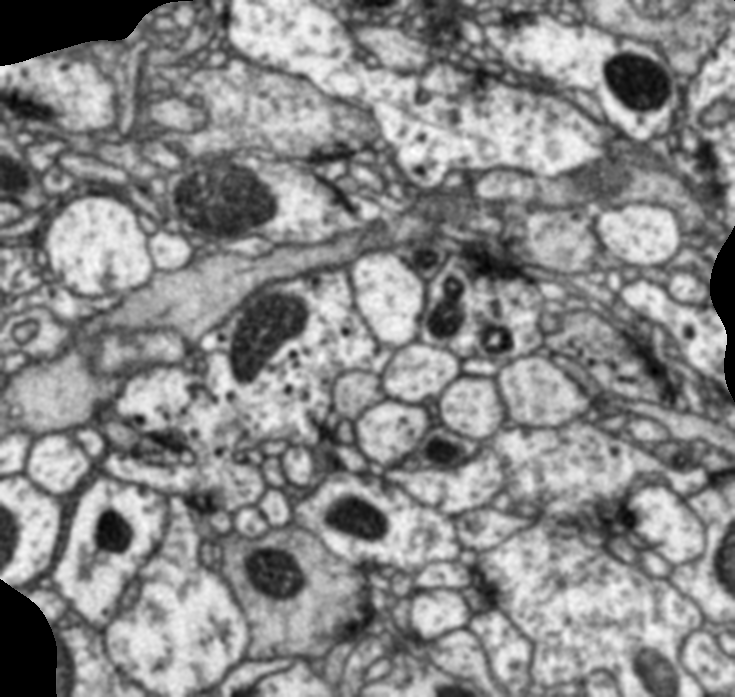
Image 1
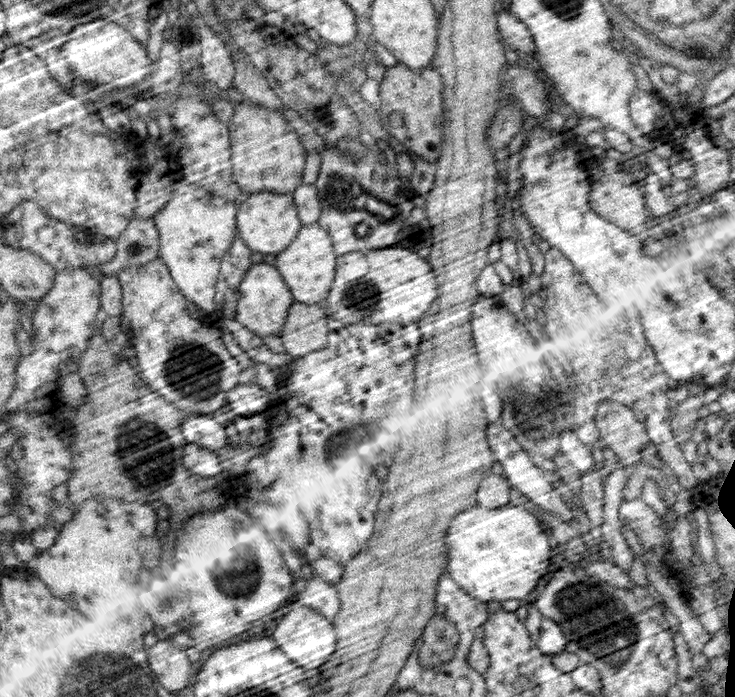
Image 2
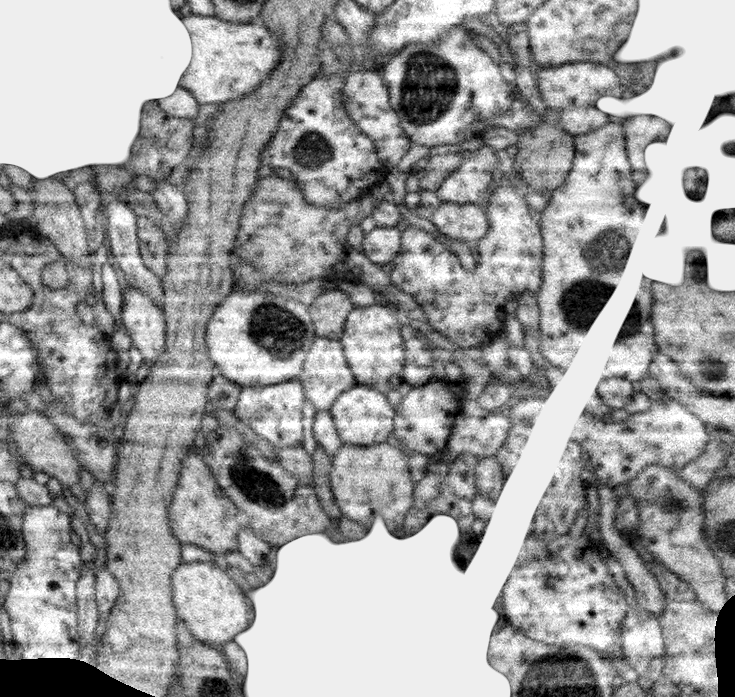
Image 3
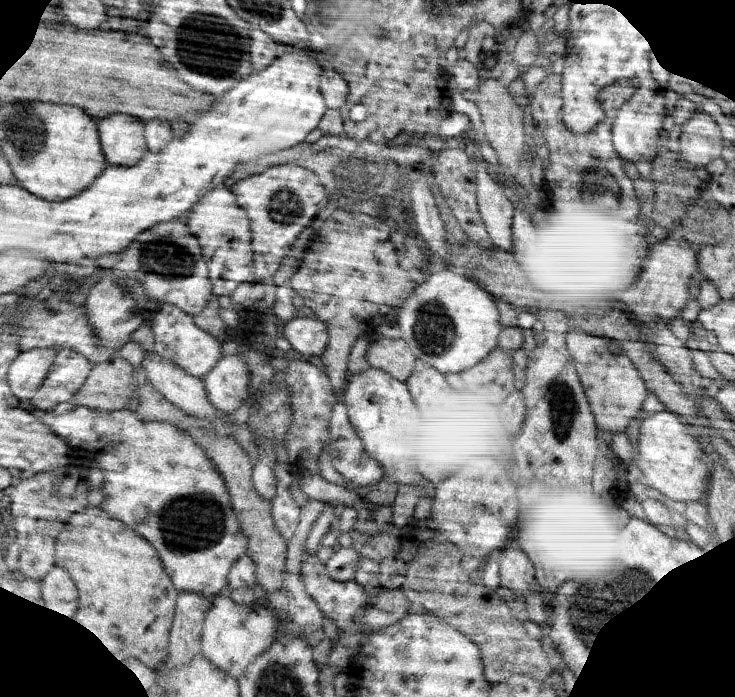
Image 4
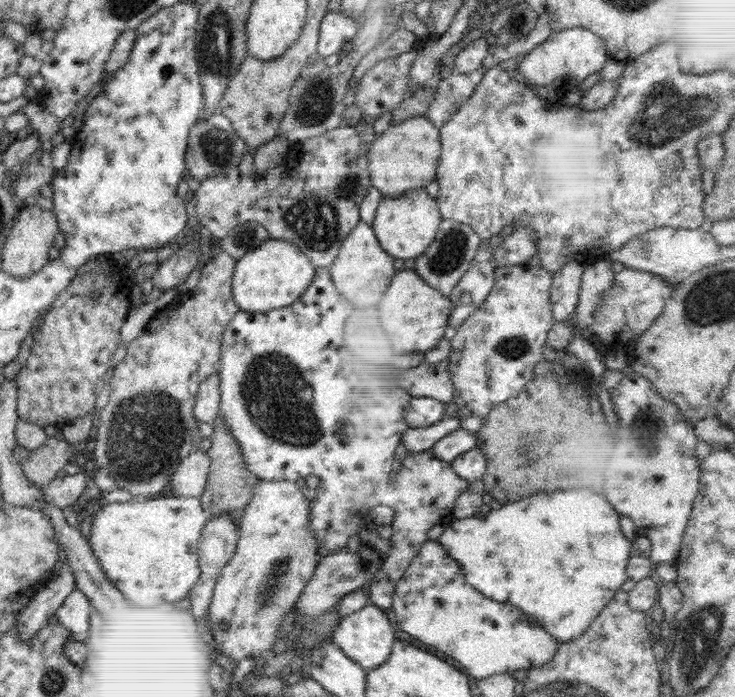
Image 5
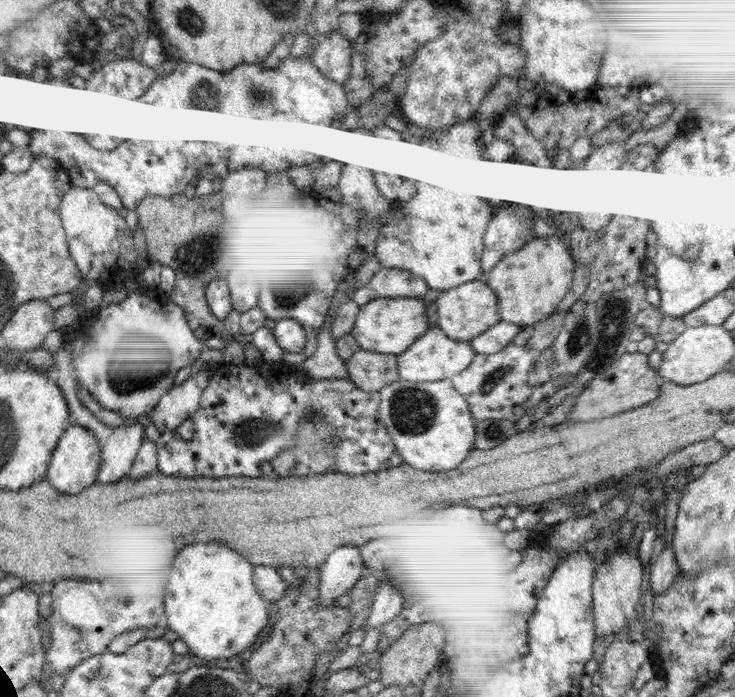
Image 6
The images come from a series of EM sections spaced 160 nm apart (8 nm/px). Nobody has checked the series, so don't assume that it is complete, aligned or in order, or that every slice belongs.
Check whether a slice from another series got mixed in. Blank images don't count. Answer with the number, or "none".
none

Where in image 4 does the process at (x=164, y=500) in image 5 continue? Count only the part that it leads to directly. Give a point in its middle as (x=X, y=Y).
(x=275, y=109)

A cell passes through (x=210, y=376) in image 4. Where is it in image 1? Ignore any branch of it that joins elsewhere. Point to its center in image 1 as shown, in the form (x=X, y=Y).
(x=276, y=507)

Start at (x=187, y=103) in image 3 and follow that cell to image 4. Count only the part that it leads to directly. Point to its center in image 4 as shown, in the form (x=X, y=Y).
(x=334, y=86)

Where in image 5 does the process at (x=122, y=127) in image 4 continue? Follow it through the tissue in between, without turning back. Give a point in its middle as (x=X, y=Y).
(x=365, y=638)

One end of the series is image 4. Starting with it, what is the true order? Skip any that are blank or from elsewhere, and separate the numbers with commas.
4, 3, 6, 2, 1, 5

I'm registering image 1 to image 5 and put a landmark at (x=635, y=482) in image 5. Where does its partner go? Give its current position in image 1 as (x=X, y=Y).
(x=276, y=689)

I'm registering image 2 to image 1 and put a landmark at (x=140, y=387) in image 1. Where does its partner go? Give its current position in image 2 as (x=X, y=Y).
(x=365, y=533)

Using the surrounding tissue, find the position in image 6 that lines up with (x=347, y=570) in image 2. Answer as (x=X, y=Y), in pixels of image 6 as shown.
(x=157, y=473)

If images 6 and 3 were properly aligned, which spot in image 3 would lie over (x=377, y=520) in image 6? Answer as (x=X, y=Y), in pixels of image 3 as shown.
(x=187, y=240)

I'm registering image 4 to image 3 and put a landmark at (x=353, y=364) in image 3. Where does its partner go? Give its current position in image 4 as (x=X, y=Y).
(x=413, y=409)

